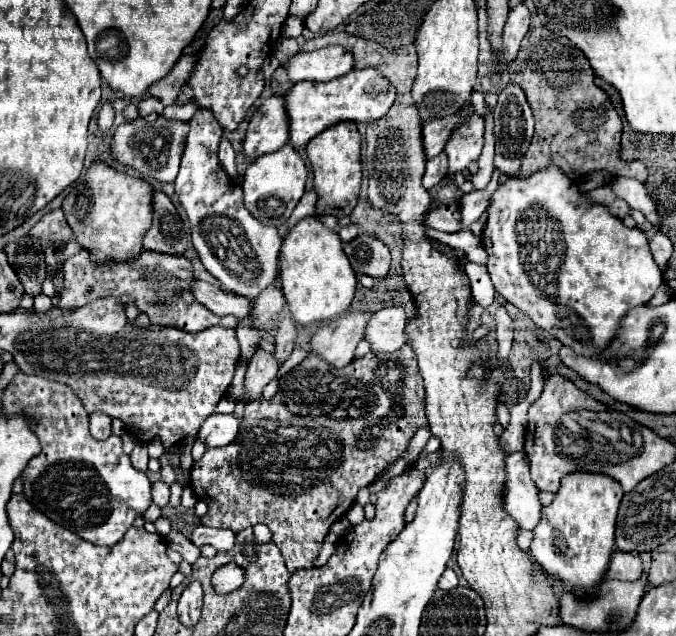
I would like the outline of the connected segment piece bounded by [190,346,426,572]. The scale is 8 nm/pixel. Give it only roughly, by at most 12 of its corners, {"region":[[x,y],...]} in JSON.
{"region":[[410,346],[310,352],[194,462],[200,524],[312,568],[426,426]]}

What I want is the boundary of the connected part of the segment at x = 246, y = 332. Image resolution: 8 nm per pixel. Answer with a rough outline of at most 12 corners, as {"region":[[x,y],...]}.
{"region":[[236,326],[240,346],[246,346],[244,358],[262,340],[262,332],[246,326]]}

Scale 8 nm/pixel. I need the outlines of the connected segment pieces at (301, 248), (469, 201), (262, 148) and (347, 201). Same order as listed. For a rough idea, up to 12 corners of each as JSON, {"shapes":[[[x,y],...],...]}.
{"shapes":[[[318,216],[286,232],[280,282],[302,326],[344,314],[358,284]],[[496,170],[484,190],[462,196],[462,230],[488,208],[492,192],[499,186]],[[284,94],[260,104],[244,154],[258,158],[288,144]],[[354,122],[306,144],[316,214],[346,218],[360,194]]]}

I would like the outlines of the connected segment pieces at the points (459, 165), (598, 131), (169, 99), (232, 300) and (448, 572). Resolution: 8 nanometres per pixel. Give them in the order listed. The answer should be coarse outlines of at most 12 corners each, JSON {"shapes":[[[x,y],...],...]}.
{"shapes":[[[474,114],[448,140],[450,172],[480,158],[484,120]],[[546,26],[508,64],[538,134],[520,174],[574,176],[620,160],[620,116],[588,58]],[[196,54],[182,56],[148,94],[164,106],[174,104],[194,68]],[[194,280],[196,302],[218,316],[248,316],[248,300]],[[446,568],[438,588],[450,590],[458,586],[456,572]]]}

